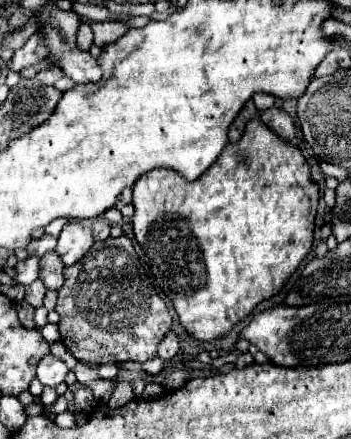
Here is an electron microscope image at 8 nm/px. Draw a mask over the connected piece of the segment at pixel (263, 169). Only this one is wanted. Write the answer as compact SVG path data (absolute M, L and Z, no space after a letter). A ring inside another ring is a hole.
M258 119L248 121L242 139L228 145L196 181L186 181L174 169L158 167L134 183L134 237L146 253L160 289L174 303L180 323L192 337L200 341L222 337L260 301L282 289L312 249L318 195L318 185L300 149L278 139Z

